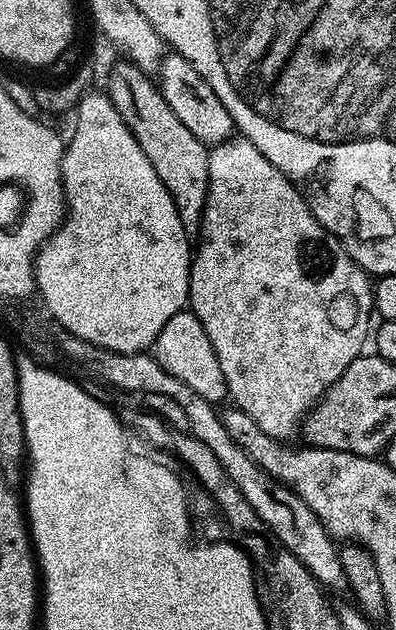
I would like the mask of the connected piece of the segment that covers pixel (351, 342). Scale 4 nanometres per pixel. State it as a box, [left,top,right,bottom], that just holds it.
[188,135,374,442]

